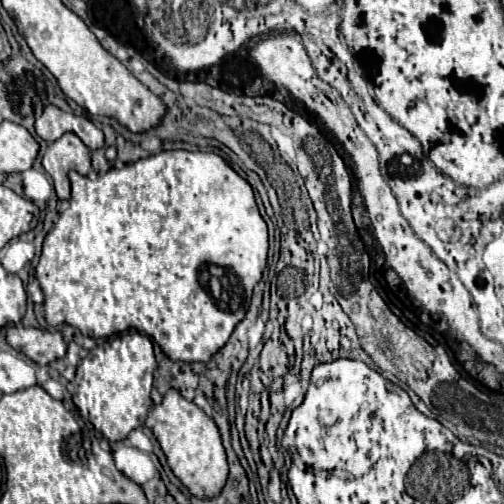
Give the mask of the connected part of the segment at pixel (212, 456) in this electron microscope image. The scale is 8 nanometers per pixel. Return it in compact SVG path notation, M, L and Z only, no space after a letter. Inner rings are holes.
M170 389L164 395L162 403L152 409L152 417L156 419L152 433L158 439L172 473L194 497L198 499L218 497L228 479L228 463L216 423L200 407L184 399L174 389Z

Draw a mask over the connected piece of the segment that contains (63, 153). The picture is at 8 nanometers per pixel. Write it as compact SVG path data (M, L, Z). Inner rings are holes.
M64 133L58 141L48 145L42 163L44 169L52 175L58 199L70 197L68 171L74 169L80 175L88 175L88 171L92 169L88 147L74 133Z

